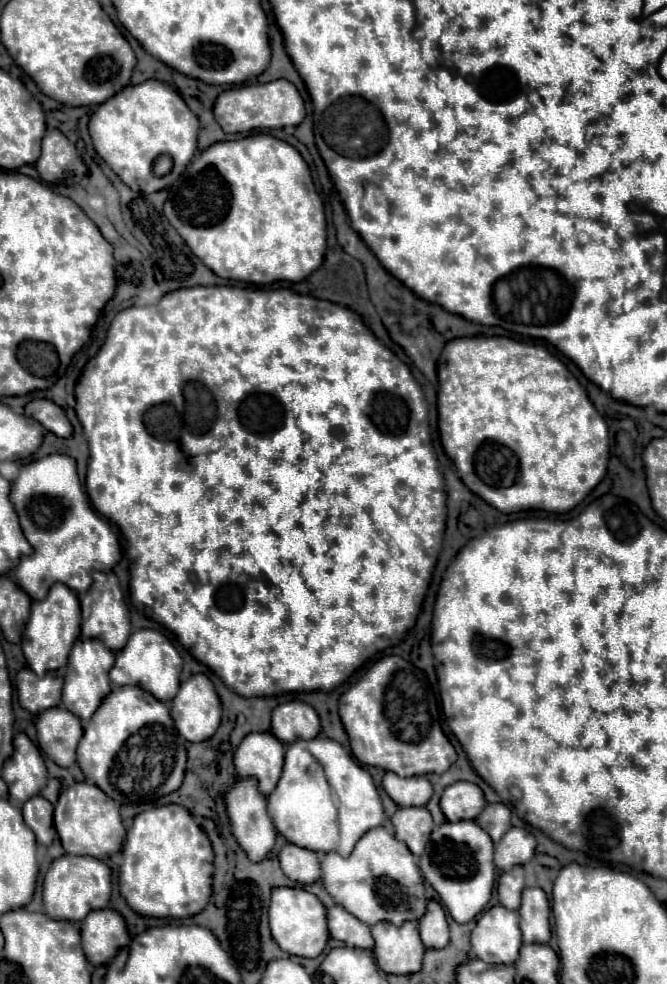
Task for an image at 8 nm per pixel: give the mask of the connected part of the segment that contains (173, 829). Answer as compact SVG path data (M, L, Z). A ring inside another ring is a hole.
M161 805L139 813L123 845L123 865L119 869L121 895L133 911L145 917L191 917L203 911L211 897L213 849L207 833L195 823L193 815L181 805Z

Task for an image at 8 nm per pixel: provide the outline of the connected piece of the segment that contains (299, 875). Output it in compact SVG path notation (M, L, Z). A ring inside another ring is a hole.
M287 843L279 853L279 861L281 861L283 873L295 883L311 885L321 877L319 857L317 857L317 853L313 853L309 849Z

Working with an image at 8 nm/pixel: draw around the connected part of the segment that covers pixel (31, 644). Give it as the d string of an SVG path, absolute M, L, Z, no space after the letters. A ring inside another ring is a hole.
M55 583L47 599L33 601L31 617L27 621L21 647L23 647L29 667L39 677L43 677L47 671L55 671L67 665L71 645L79 635L79 625L81 625L81 607L79 607L77 593L71 591L69 587L63 587L63 583Z

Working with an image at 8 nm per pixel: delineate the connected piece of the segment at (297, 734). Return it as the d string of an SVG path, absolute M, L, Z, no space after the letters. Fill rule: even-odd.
M289 701L273 709L271 733L281 743L293 743L295 739L315 739L321 733L317 711L301 701Z

